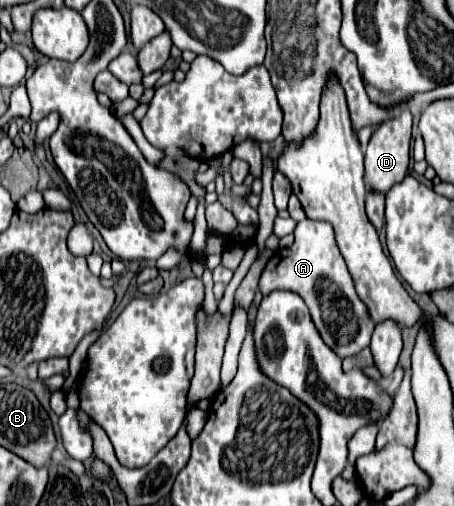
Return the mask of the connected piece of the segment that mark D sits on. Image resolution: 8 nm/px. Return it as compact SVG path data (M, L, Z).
M405 109L399 117L393 117L377 127L365 151L365 183L375 193L387 193L393 185L403 181L409 165L409 141L411 141L411 113Z

